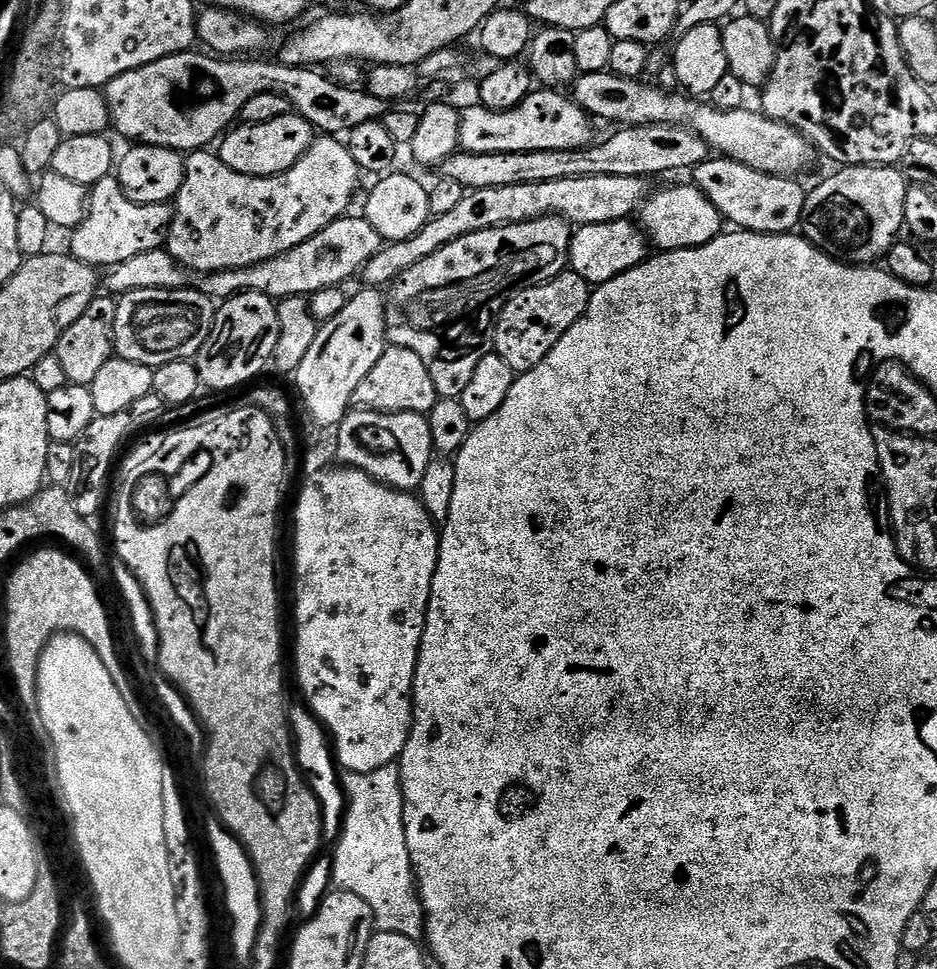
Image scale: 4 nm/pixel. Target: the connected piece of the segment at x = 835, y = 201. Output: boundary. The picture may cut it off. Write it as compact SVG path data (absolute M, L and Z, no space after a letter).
M854 164L841 167L828 176L816 189L804 197L802 235L815 248L821 248L827 256L843 260L846 264L875 265L887 257L899 232L904 228L906 194L910 185L899 167L886 164Z

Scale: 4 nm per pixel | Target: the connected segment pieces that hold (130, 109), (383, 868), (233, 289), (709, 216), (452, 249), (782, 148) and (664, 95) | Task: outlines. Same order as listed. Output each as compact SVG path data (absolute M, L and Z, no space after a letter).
M189 50L158 58L158 62L150 62L138 70L130 70L109 82L103 89L103 94L108 100L111 127L117 128L126 139L132 140L128 142L153 144L173 148L181 154L191 154L215 145L237 123L242 106L246 106L246 102L250 102L250 98L255 98L257 94L282 94L282 98L292 104L292 112L306 118L306 122L310 122L313 129L320 134L347 134L354 130L354 126L380 120L390 111L389 101L374 98L367 90L342 86L325 73L324 77L320 73L323 71L312 66L292 68L275 59L217 58L203 51L196 51Z
M399 763L369 772L344 772L342 787L346 811L338 833L340 841L332 856L332 880L337 889L358 894L372 911L375 931L402 934L420 942L425 939L424 907L416 889L416 875L406 846L404 795Z
M345 214L340 219L330 222L326 230L302 242L302 246L294 246L294 250L286 254L278 254L249 268L197 274L183 268L168 253L167 247L163 247L158 250L146 250L146 254L126 258L126 262L107 269L102 284L112 294L134 290L178 290L185 287L195 289L203 296L213 297L220 302L238 295L239 292L260 292L264 296L271 296L277 302L287 296L311 298L318 290L344 286L351 276L359 277L366 262L370 262L370 258L374 258L374 254L378 254L378 250L386 243L378 234L378 230L374 230L374 226L370 226L370 222L365 220L363 215L352 215Z
M691 183L680 184L677 188L664 188L661 192L653 191L639 209L638 220L649 241L657 244L660 252L673 252L683 248L697 248L721 235L726 221L719 210Z
M543 216L537 220L466 234L442 246L442 250L430 254L430 258L422 258L418 266L410 266L410 270L393 280L387 289L387 343L397 348L414 350L414 354L426 362L426 370L430 370L430 378L434 378L434 390L439 399L459 400L478 362L482 362L482 358L493 351L496 317L502 301L518 295L522 290L553 280L565 271L569 267L568 255L573 231L573 225L564 217Z
M704 102L692 112L690 127L708 143L713 153L729 160L737 160L754 170L762 170L771 176L799 177L799 172L812 168L818 159L816 147L790 125L771 120L763 111L751 112L748 106L738 109L720 109Z
M610 70L586 72L571 85L570 96L589 116L600 120L617 120L617 125L633 124L679 124L687 121L692 112L693 101L687 95L665 92L659 86L644 84L640 80L627 80L615 76Z

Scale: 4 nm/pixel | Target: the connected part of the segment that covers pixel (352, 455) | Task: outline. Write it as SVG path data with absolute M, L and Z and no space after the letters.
M357 407L349 410L339 427L335 429L336 456L341 465L357 468L367 476L374 477L389 488L399 488L401 492L412 492L419 489L426 468L434 459L430 422L423 412L375 412L369 408Z

